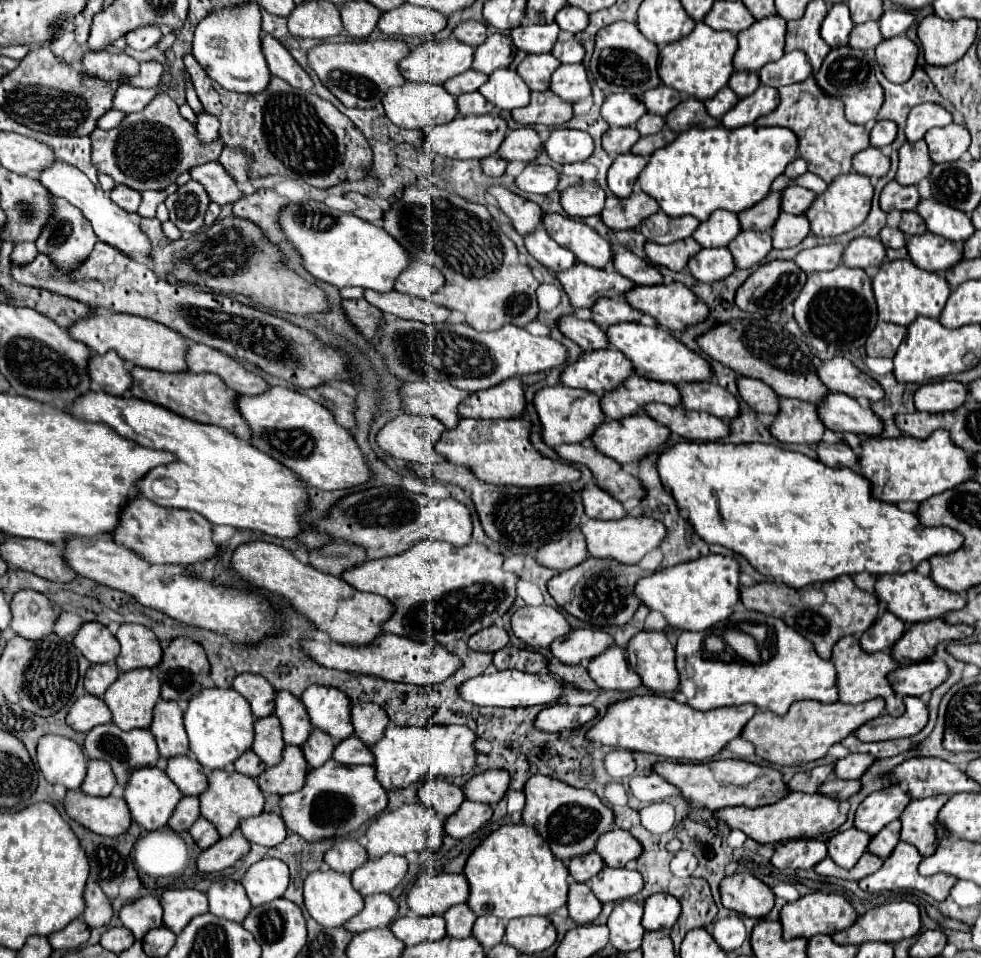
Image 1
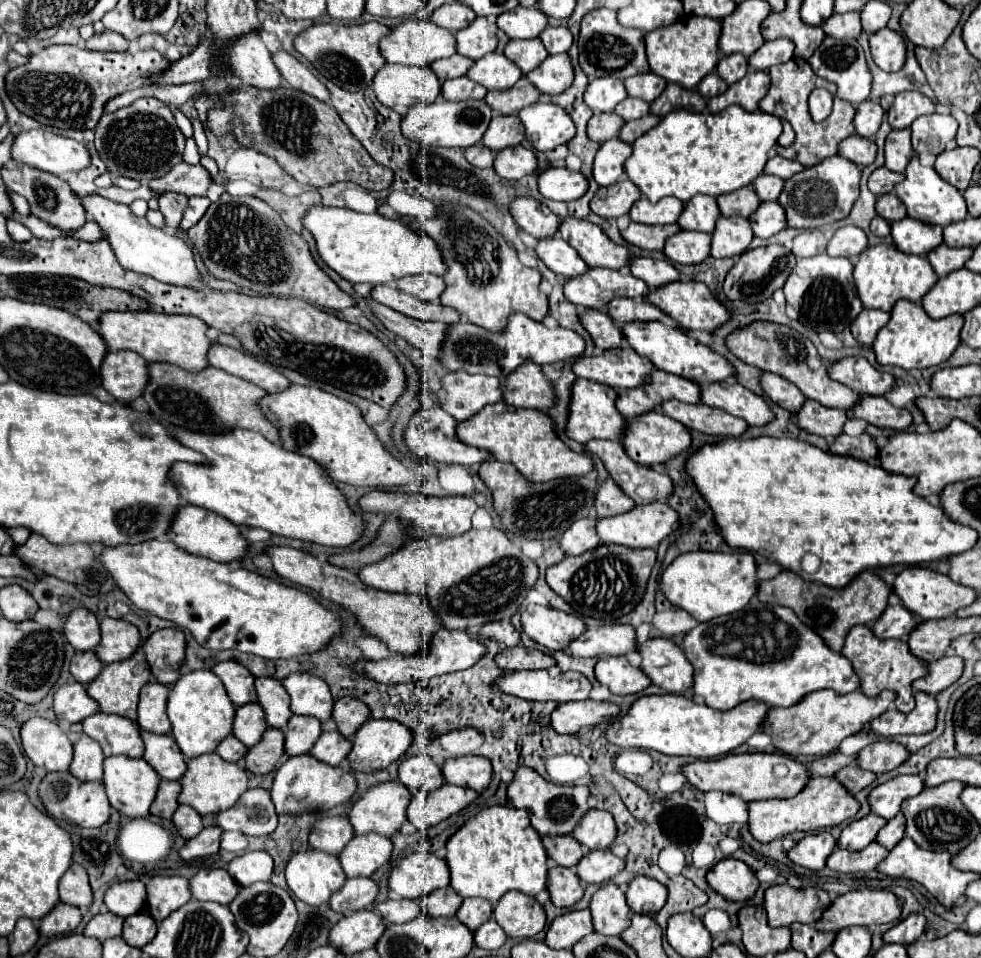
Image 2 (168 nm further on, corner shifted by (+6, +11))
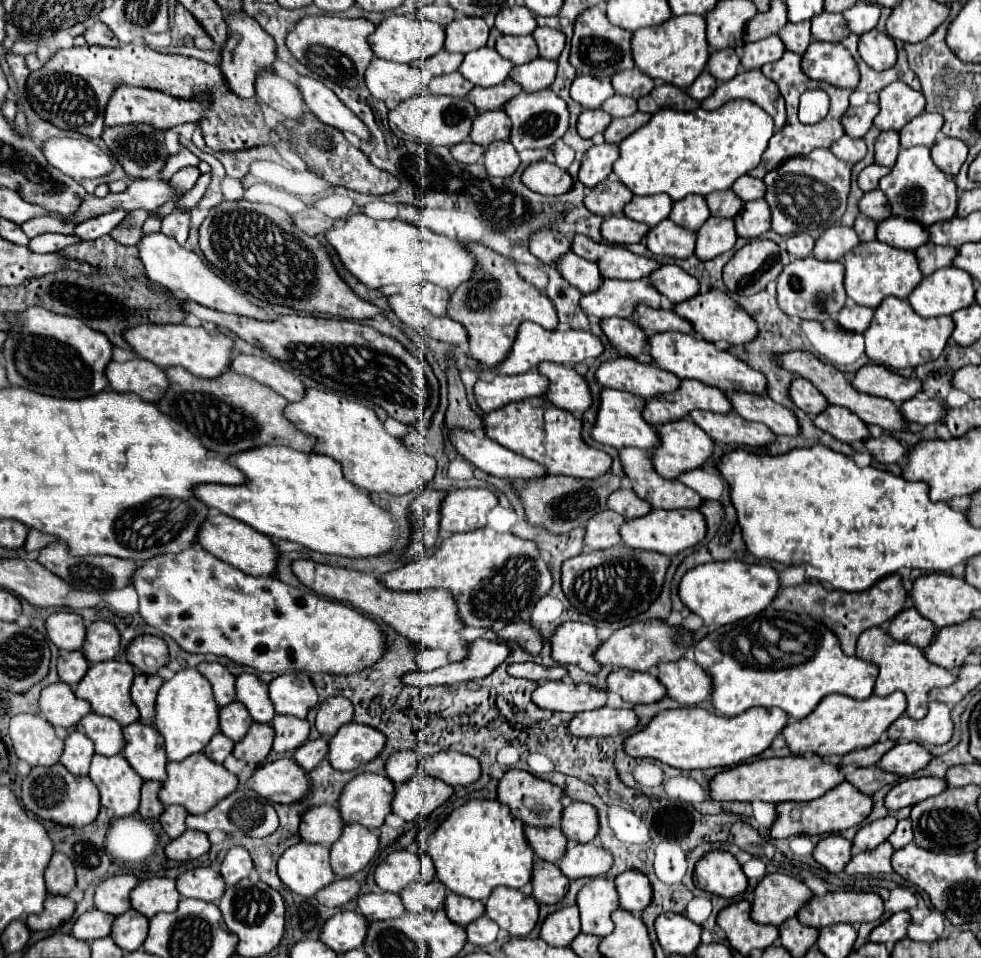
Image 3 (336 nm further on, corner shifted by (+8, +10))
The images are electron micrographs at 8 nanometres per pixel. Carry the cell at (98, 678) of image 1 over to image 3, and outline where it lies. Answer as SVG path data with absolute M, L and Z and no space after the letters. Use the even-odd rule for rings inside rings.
M80 650L74 652L60 652L58 660L56 660L56 668L58 668L58 678L62 682L66 682L68 686L74 686L82 680L82 674L86 674L88 670L88 662L84 658L84 654Z

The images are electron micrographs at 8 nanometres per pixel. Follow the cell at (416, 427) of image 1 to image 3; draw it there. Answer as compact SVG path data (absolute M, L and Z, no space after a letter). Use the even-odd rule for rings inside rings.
M454 430L452 442L460 456L464 456L476 468L492 476L508 480L524 480L524 482L546 476L544 466L500 446L498 442L486 436L476 436L466 430Z

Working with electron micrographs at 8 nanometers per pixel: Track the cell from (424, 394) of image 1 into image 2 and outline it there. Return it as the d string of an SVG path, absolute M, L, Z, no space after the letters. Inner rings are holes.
M454 371L440 379L440 387L444 395L438 397L438 403L458 423L472 417L484 405L498 403L502 399L500 379L488 375L470 375L464 371Z

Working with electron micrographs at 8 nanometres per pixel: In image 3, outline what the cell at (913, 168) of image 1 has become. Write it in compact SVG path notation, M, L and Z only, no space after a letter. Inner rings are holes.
M880 132L874 140L874 162L886 168L892 168L900 150L898 132Z

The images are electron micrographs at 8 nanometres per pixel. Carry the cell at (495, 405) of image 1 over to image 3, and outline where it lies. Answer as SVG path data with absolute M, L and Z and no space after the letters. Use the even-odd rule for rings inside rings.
M542 362L538 370L548 376L550 388L546 398L568 412L586 412L592 406L592 392L582 374L578 374L574 368L568 368L564 364L550 364Z

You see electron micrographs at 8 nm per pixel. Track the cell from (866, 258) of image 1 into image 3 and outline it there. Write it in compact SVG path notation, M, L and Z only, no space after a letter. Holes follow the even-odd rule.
M830 226L822 232L822 236L814 244L814 258L818 260L842 260L842 256L858 246L858 234L848 226Z

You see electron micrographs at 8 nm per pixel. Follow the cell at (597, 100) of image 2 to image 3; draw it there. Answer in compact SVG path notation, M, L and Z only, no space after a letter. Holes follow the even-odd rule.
M576 76L570 88L570 96L582 108L600 108L606 98L614 96L614 88L610 86L610 78Z

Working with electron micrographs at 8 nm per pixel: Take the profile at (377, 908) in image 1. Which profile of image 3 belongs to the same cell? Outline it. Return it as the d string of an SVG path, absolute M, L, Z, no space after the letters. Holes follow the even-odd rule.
M344 878L344 880L332 882L330 886L324 886L316 894L316 900L328 908L336 908L358 898L358 892L360 892L360 884L354 878Z

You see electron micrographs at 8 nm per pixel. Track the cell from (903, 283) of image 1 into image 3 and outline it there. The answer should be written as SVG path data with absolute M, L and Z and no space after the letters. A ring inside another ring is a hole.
M878 240L860 242L858 246L854 246L854 250L850 250L844 256L844 266L846 266L844 288L846 288L848 298L852 298L856 304L862 304L868 308L876 308L886 296L896 296L896 298L906 300L908 294L924 278L918 268L914 252L898 250L898 248L892 248Z

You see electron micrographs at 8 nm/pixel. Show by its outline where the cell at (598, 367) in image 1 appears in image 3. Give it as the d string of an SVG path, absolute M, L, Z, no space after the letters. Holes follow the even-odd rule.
M634 358L604 362L596 370L596 378L606 388L624 390L642 398L656 398L658 394L668 394L680 388L680 380L674 374L656 364L640 364Z

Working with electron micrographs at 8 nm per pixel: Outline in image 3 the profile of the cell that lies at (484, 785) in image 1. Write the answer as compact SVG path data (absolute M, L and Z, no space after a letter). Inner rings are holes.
M454 750L438 752L430 758L426 758L422 766L430 776L440 778L442 782L446 782L450 786L466 786L480 778L478 760L472 756L466 756L462 752L454 752Z

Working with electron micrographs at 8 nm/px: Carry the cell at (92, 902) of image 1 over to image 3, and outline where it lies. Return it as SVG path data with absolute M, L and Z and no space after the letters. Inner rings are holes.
M54 852L50 858L50 864L46 866L44 872L46 888L50 894L68 894L76 886L76 874L70 858L62 852Z

